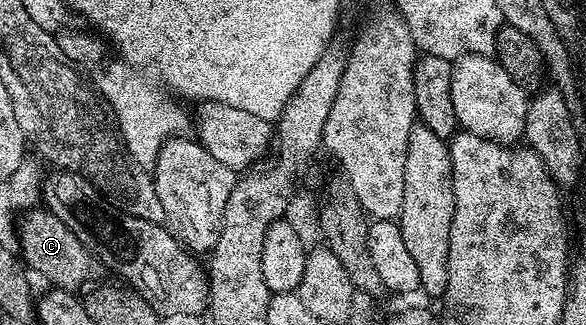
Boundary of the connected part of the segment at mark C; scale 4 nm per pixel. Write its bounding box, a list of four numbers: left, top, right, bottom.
[17,208,97,293]

